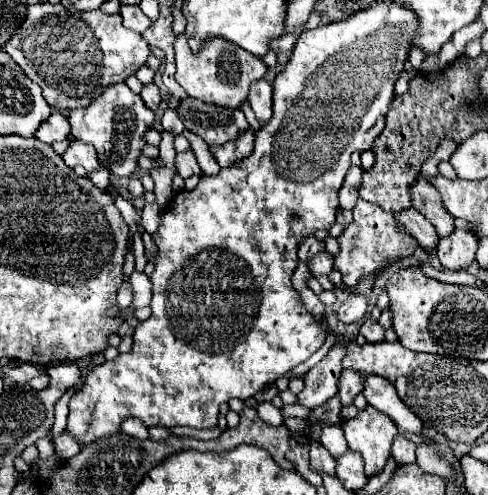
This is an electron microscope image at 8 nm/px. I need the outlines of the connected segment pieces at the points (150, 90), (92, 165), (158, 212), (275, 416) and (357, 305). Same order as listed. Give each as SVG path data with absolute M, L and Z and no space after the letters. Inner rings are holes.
M154 82L146 84L146 86L142 88L140 96L142 96L142 100L144 100L144 104L146 104L148 108L152 108L152 110L158 108L158 104L160 104L160 90L158 90L158 86L156 86Z
M74 140L72 144L70 144L70 148L64 152L64 162L70 166L70 168L74 168L74 166L84 166L84 170L88 172L88 174L92 174L92 172L96 172L98 168L100 168L100 162L98 162L98 154L94 152L94 146L88 146L88 144L84 144L84 142L78 142L78 140Z
M152 202L152 204L146 204L144 210L142 210L142 226L146 232L156 232L160 225L162 216L162 208L158 206L158 202Z
M262 402L262 404L258 404L256 410L258 410L258 416L266 424L270 424L270 426L280 426L282 424L282 414L280 414L280 410L272 402Z
M352 294L346 298L346 302L338 308L338 318L344 324L352 324L364 318L368 310L368 298L362 294Z

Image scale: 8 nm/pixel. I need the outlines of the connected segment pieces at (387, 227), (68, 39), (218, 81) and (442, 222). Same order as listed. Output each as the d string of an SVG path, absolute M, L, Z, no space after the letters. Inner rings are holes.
M358 200L352 214L354 214L354 222L346 226L344 234L340 236L340 252L334 262L334 268L342 272L344 284L354 286L362 278L370 274L378 274L390 258L406 258L416 250L418 246L416 238L398 226L392 212L386 212L380 206L370 204L366 200Z
M38 2L28 6L28 16L22 28L18 28L18 32L10 38L4 52L8 52L10 58L24 70L24 74L42 88L44 100L52 110L74 110L86 108L108 86L124 82L128 76L136 74L136 70L144 66L152 54L152 46L142 38L142 34L126 30L122 26L120 14L106 14L102 10L70 12L62 8L62 4Z
M178 34L174 40L174 50L176 50L176 80L178 84L186 90L188 96L198 98L208 104L218 104L224 108L238 108L242 100L246 100L250 84L264 78L266 74L266 64L262 58L246 52L244 48L238 48L236 44L230 44L228 40L208 40L202 44L198 54L194 54L188 46L188 40L184 34Z
M418 178L416 184L410 188L412 194L412 206L426 216L438 230L440 236L450 236L454 232L454 218L442 204L442 196L438 196L438 190L430 184L426 184L424 178Z

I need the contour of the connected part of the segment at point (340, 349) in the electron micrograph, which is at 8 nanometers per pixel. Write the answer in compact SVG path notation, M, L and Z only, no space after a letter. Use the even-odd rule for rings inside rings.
M348 334L340 336L340 344L336 344L326 358L322 358L306 376L304 390L298 394L298 402L306 408L316 408L330 400L338 392L338 376L342 372L342 358L346 356L346 346L350 342Z

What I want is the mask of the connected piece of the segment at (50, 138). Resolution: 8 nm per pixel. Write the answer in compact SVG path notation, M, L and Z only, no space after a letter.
M52 112L52 116L36 130L36 138L46 144L60 142L68 136L70 136L70 124L68 124L68 118L60 112Z

